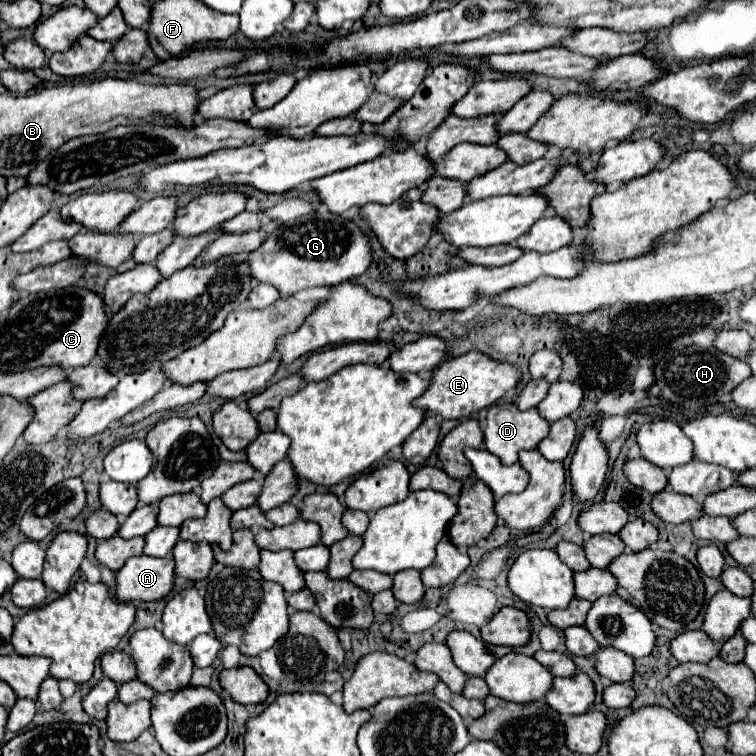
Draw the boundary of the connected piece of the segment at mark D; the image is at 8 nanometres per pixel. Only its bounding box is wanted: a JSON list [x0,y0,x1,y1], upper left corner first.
[484,404,550,464]

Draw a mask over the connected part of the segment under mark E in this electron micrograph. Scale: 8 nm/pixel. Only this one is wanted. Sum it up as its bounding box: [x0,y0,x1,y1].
[412,352,520,420]

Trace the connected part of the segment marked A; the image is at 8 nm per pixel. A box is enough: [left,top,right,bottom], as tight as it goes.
[116,556,174,602]

